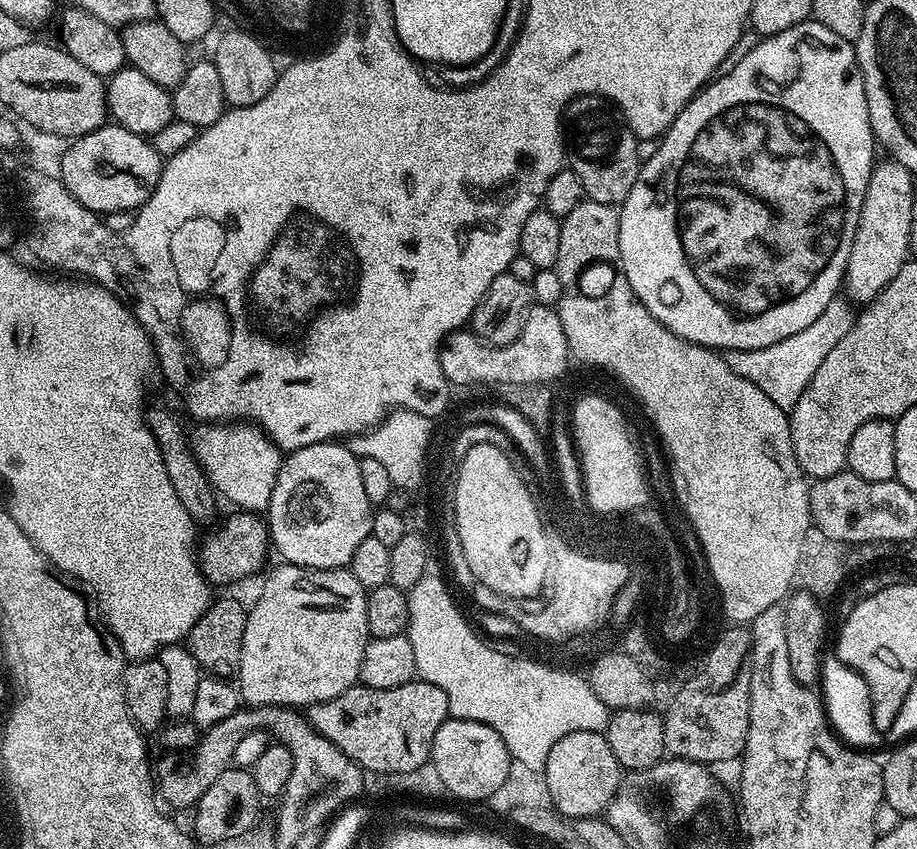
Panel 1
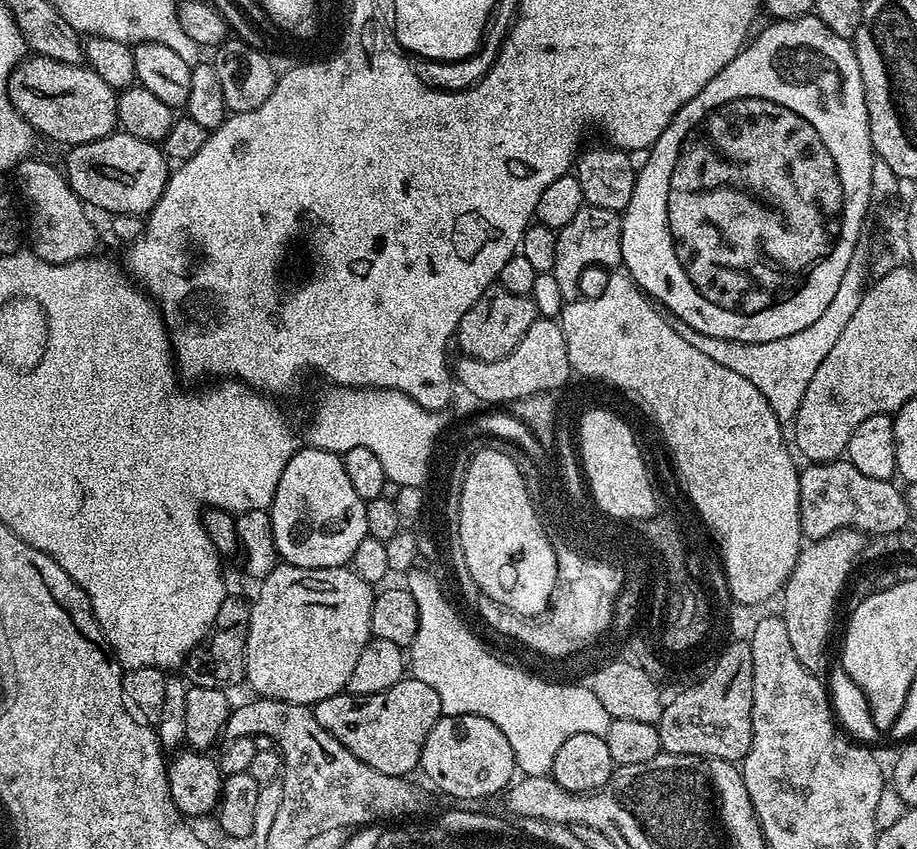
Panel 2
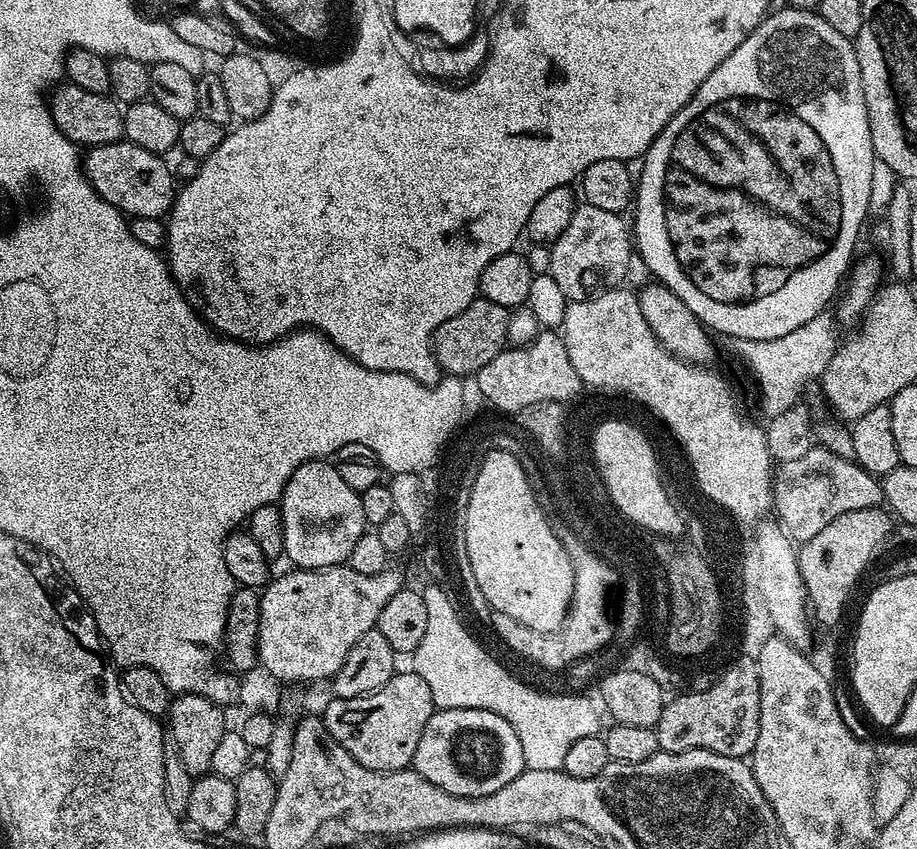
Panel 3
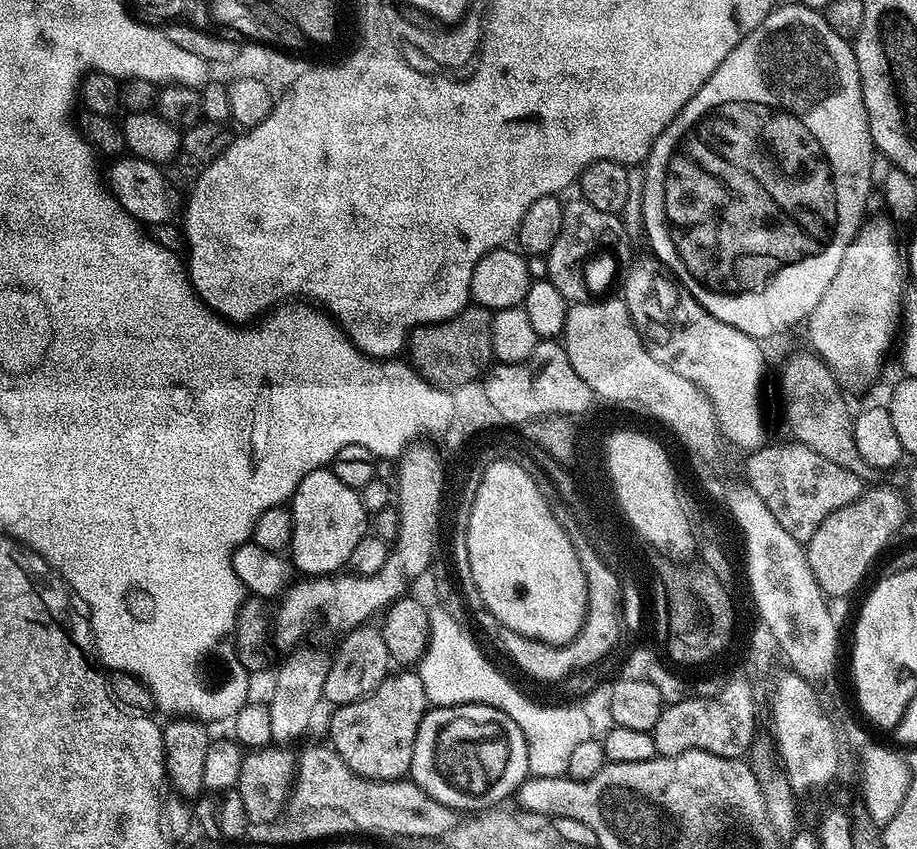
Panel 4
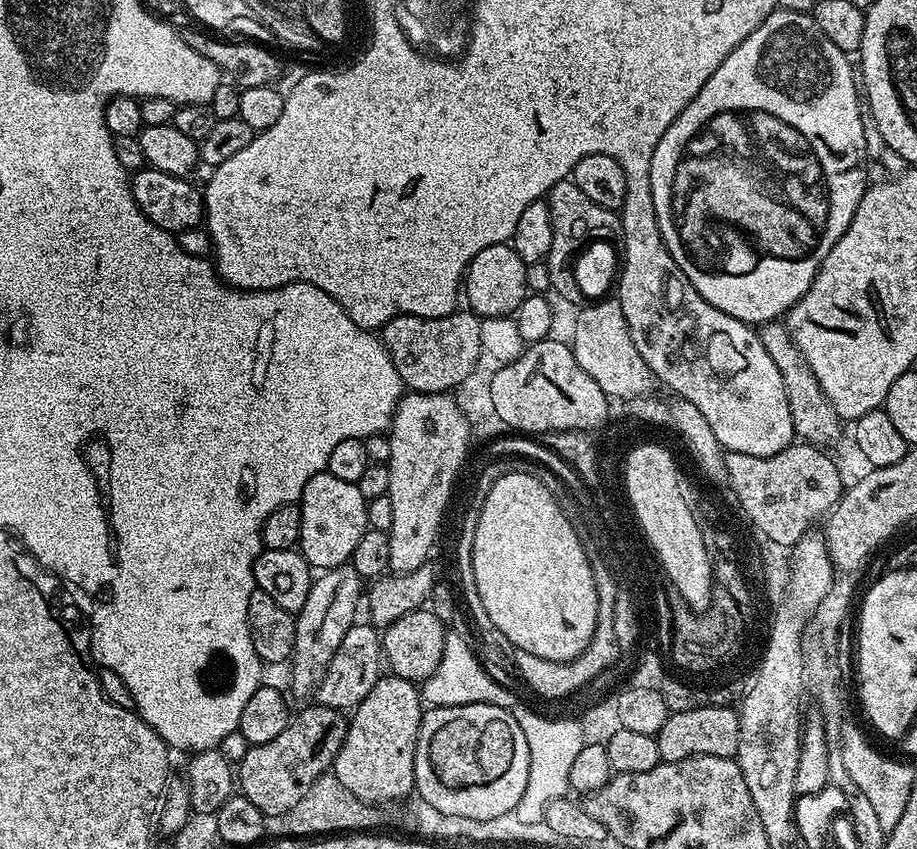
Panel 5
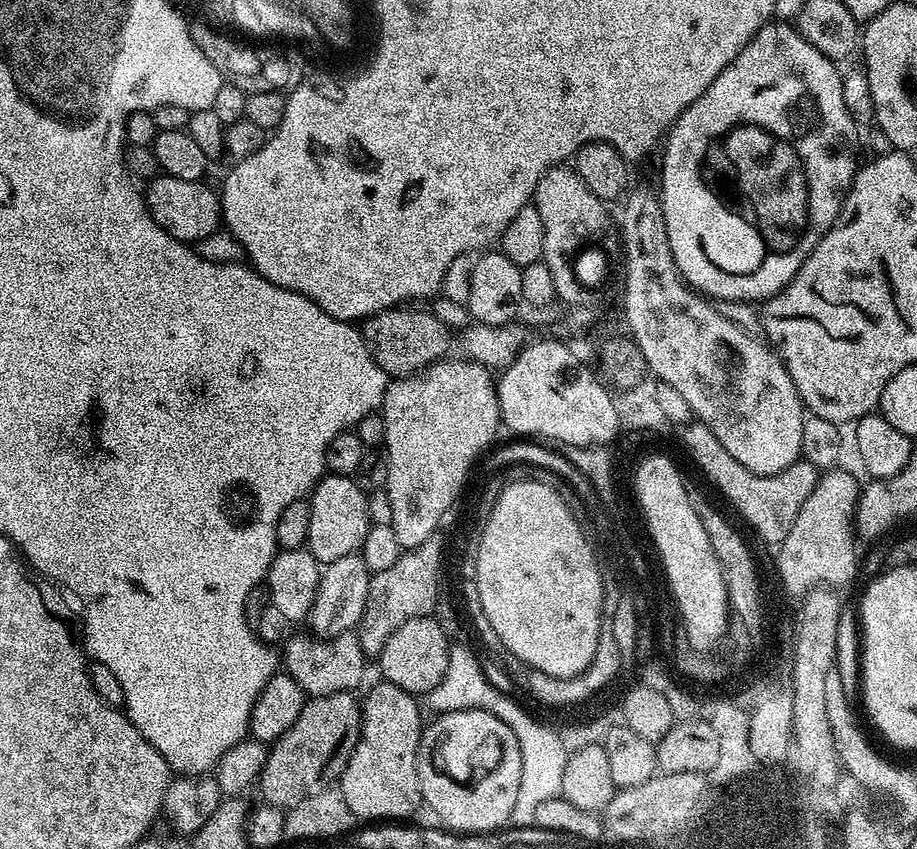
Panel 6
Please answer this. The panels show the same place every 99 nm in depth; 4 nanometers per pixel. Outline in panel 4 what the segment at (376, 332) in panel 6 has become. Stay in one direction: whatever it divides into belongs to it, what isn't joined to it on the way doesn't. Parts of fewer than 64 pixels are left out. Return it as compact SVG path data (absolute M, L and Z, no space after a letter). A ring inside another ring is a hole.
M469 306L440 324L422 324L413 328L406 345L407 359L429 384L438 388L451 390L471 380L479 381L494 360L491 348L492 317L493 313L487 308Z

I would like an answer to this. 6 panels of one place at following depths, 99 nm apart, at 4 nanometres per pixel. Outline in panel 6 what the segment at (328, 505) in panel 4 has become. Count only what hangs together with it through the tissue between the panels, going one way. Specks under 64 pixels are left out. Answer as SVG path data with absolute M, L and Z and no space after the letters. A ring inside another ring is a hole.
M325 474L310 493L310 534L306 545L321 565L359 553L370 527L368 497L350 476Z

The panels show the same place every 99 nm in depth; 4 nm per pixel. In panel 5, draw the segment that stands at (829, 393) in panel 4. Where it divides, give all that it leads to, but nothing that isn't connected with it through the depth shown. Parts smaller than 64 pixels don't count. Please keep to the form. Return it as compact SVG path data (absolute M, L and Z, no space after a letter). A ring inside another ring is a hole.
M779 321L759 325L756 328L756 336L766 352L773 359L782 374L783 385L786 386L786 398L789 402L791 422L794 423L796 436L805 443L816 447L828 448L840 436L842 421L833 407L825 398L824 391L814 378L809 364L802 358L801 352L793 344L787 327Z

